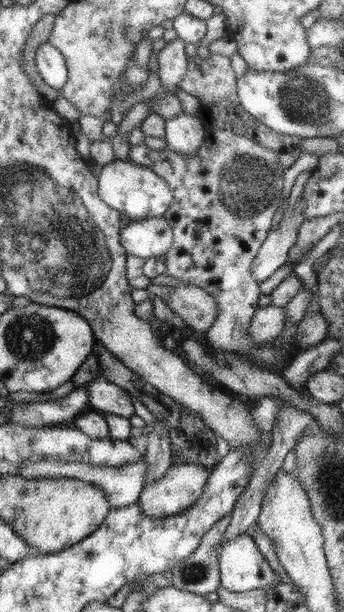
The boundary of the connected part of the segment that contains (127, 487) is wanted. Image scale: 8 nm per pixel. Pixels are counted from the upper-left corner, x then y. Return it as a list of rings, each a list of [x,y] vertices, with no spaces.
[[[143,456],[139,462],[131,462],[131,464],[125,464],[125,466],[119,467],[93,466],[87,463],[49,459],[39,462],[29,461],[29,463],[19,465],[18,475],[21,476],[21,478],[67,477],[93,483],[93,485],[105,491],[105,495],[107,495],[107,499],[109,499],[109,505],[111,505],[111,508],[115,509],[129,505],[137,505],[145,480],[145,473],[147,473],[147,466],[145,466],[145,456]]]

